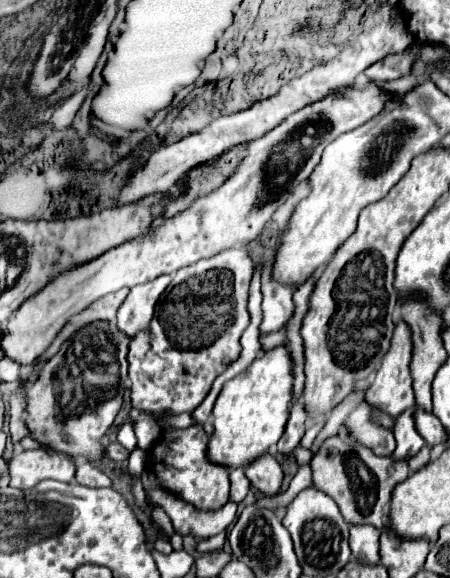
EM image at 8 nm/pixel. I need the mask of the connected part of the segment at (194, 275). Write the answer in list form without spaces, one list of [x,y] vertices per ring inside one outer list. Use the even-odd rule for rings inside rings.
[[[224,250],[208,260],[200,260],[174,274],[170,286],[160,296],[154,318],[148,330],[138,332],[130,342],[128,372],[130,372],[130,400],[132,406],[154,416],[176,416],[198,408],[212,386],[212,380],[240,354],[240,336],[250,324],[248,314],[248,284],[254,272],[254,262],[246,250]]]

